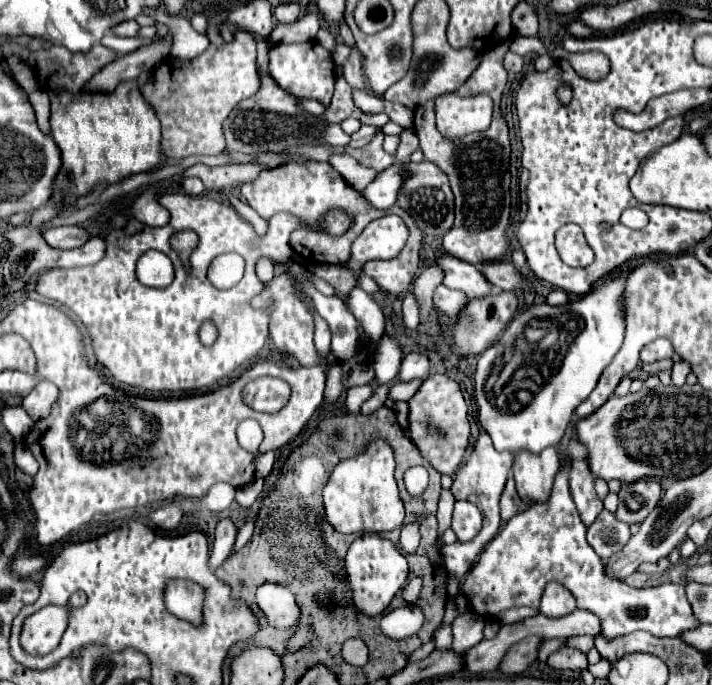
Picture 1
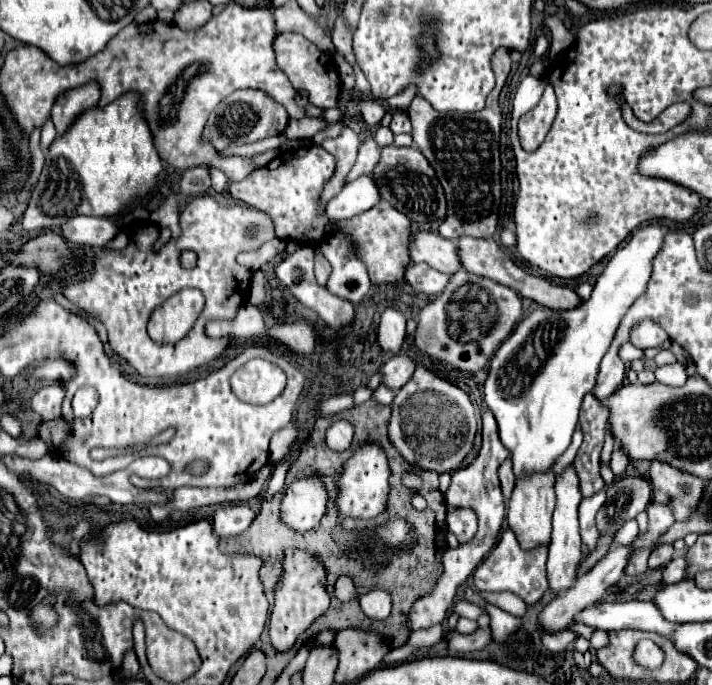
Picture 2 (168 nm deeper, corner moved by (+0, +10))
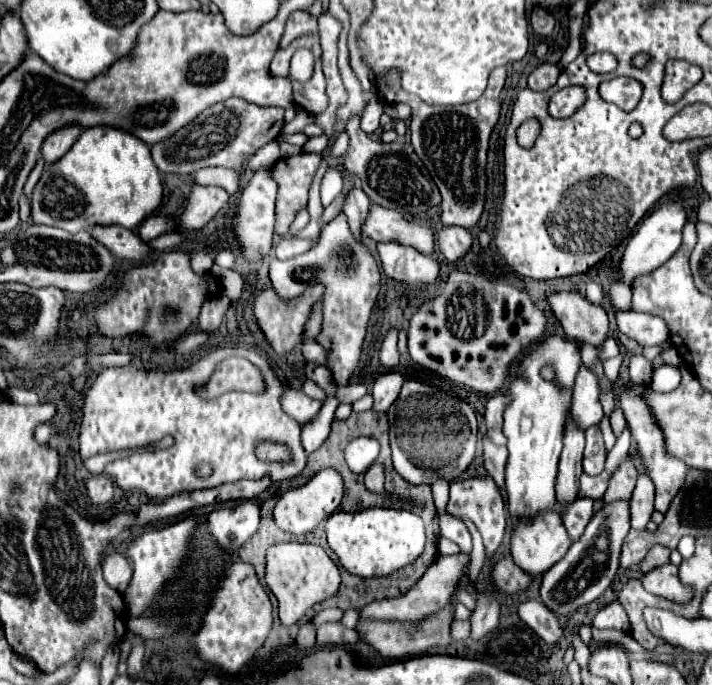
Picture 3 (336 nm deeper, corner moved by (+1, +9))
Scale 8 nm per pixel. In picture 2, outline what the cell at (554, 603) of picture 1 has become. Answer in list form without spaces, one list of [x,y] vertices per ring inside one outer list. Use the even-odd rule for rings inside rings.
[[[569,466],[561,476],[557,476],[555,482],[555,492],[557,492],[557,506],[553,512],[553,532],[551,532],[551,542],[549,542],[549,560],[547,560],[547,580],[549,580],[549,590],[553,594],[559,594],[561,590],[567,590],[573,586],[579,570],[579,562],[583,558],[581,552],[581,536],[579,536],[579,520],[577,520],[577,506],[581,502],[581,492],[579,492],[579,480]]]

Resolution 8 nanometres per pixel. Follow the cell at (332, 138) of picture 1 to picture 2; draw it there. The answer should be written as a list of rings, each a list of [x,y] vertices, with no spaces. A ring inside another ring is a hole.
[[[305,118],[305,120],[289,120],[285,128],[287,138],[297,138],[297,140],[311,140],[319,130],[327,128],[329,122],[323,118]]]

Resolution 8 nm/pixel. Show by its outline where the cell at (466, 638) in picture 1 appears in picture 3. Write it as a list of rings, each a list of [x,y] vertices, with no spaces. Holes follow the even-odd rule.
[[[466,619],[466,621],[454,621],[452,623],[454,627],[452,627],[452,639],[454,641],[462,641],[462,639],[468,639],[468,635],[470,635],[470,621]]]

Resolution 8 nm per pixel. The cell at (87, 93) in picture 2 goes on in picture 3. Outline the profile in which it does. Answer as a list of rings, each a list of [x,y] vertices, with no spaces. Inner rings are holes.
[[[70,125],[70,127],[64,127],[60,131],[54,131],[52,135],[46,137],[44,145],[42,145],[42,159],[44,159],[44,165],[52,165],[56,163],[56,159],[60,159],[78,139],[80,135],[80,127],[76,125]]]

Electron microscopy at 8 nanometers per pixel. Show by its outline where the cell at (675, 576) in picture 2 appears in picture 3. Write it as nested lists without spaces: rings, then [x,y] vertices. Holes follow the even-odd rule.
[[[666,563],[662,567],[656,567],[648,571],[642,577],[642,585],[648,593],[654,593],[658,597],[664,597],[674,603],[688,603],[694,594],[694,591],[685,587],[679,578],[678,566],[672,563]]]

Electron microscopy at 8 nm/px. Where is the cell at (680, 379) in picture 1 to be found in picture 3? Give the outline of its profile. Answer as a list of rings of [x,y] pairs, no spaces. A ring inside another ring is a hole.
[[[662,365],[658,369],[654,369],[652,381],[650,381],[650,389],[656,393],[670,393],[680,385],[680,371],[672,365]]]

